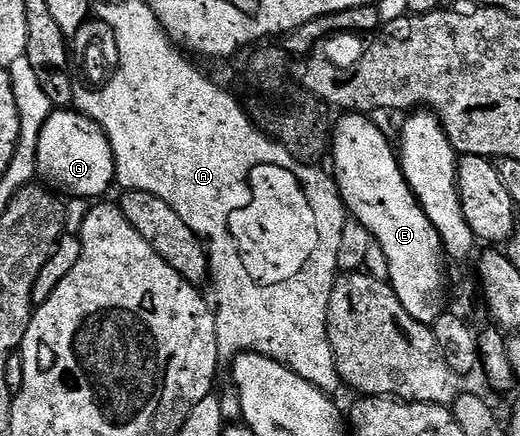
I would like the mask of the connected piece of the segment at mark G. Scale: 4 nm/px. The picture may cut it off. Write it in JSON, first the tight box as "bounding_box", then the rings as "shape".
{"bounding_box":[36,109,116,201],"shape":[[[56,109],[39,136],[36,172],[47,188],[63,196],[96,201],[115,184],[116,160],[108,137],[96,121],[72,109]]]}

